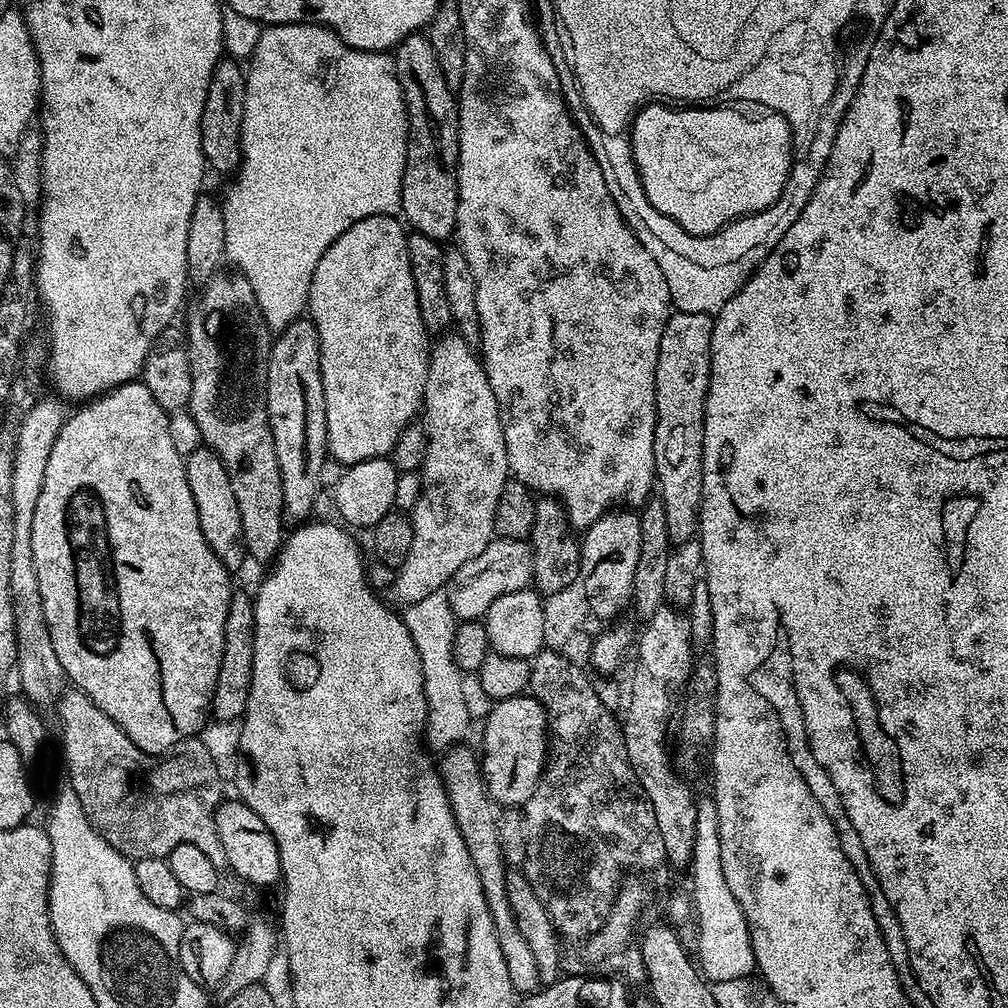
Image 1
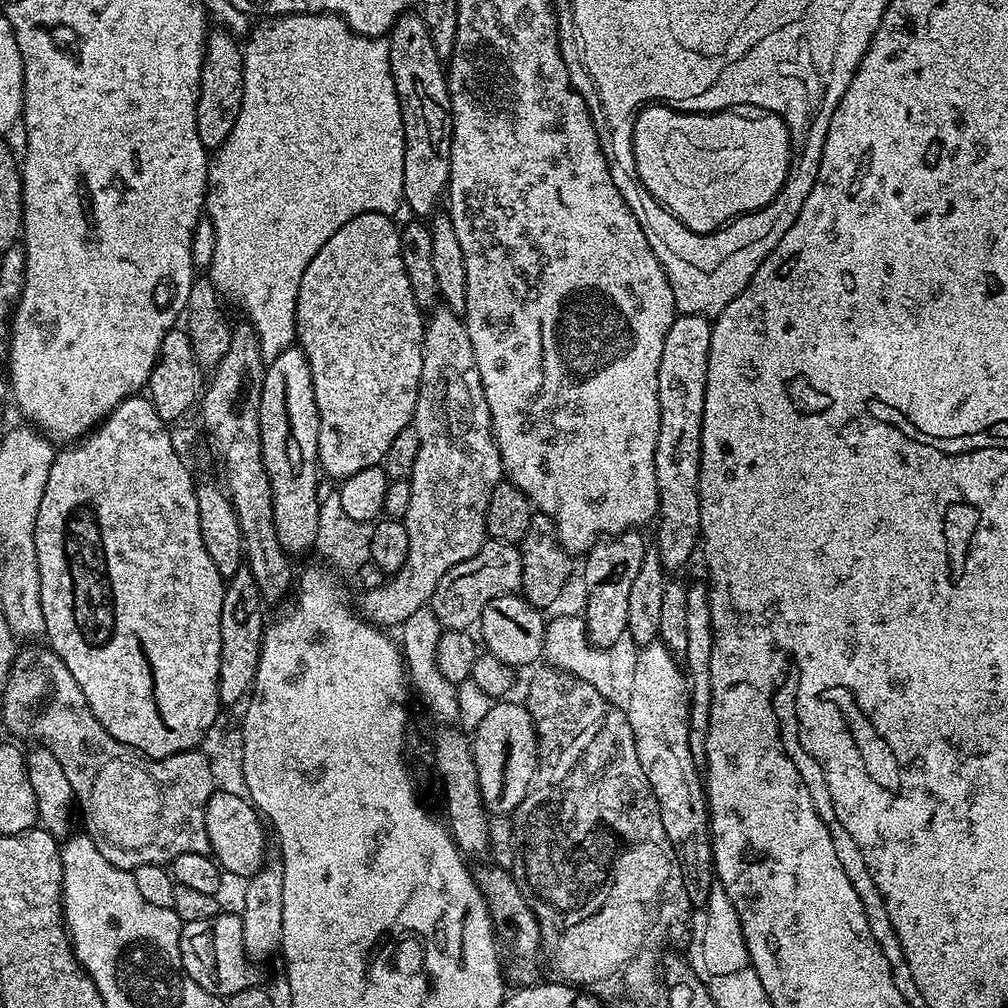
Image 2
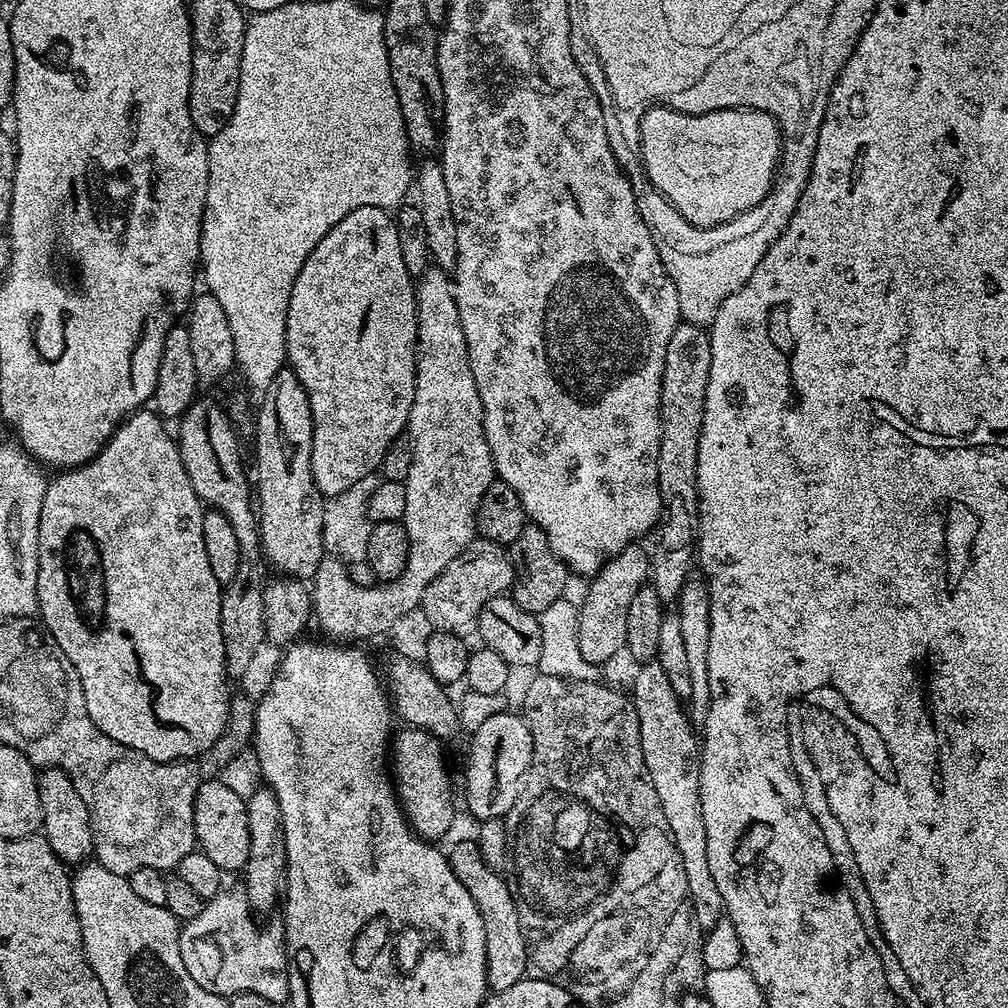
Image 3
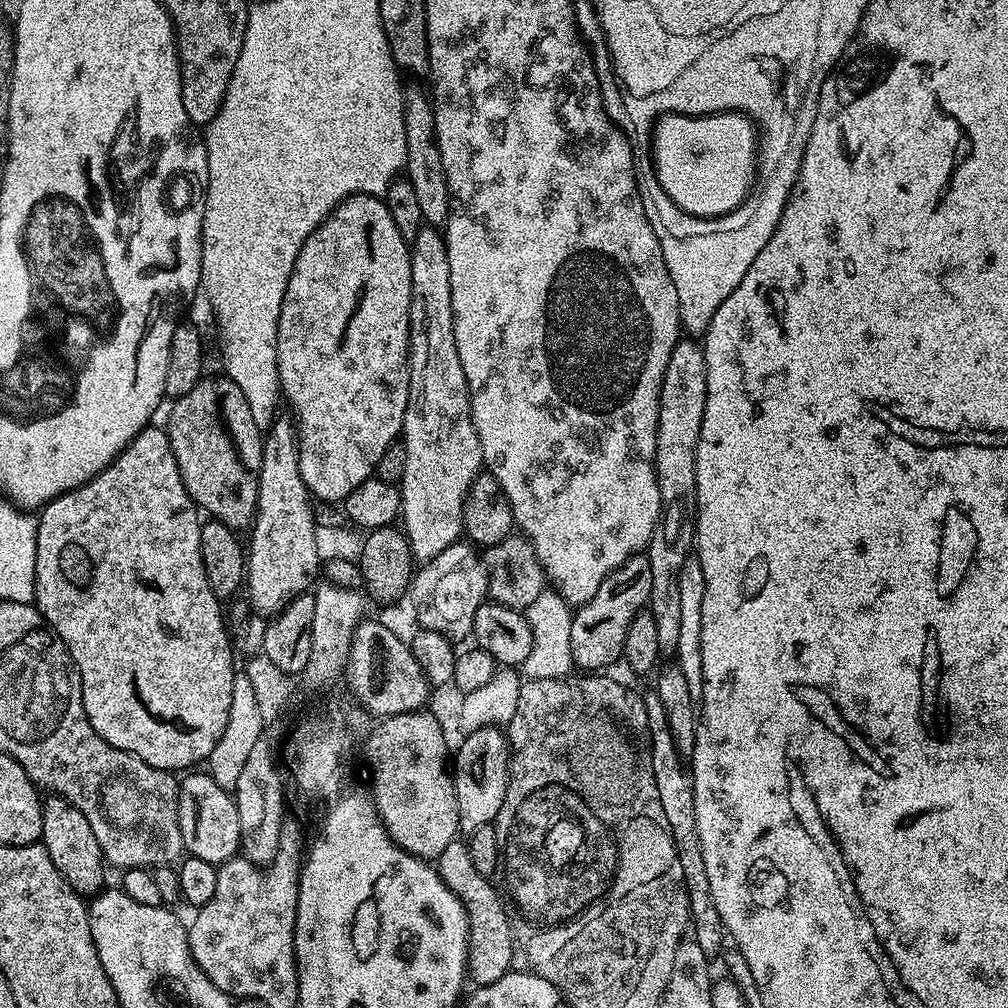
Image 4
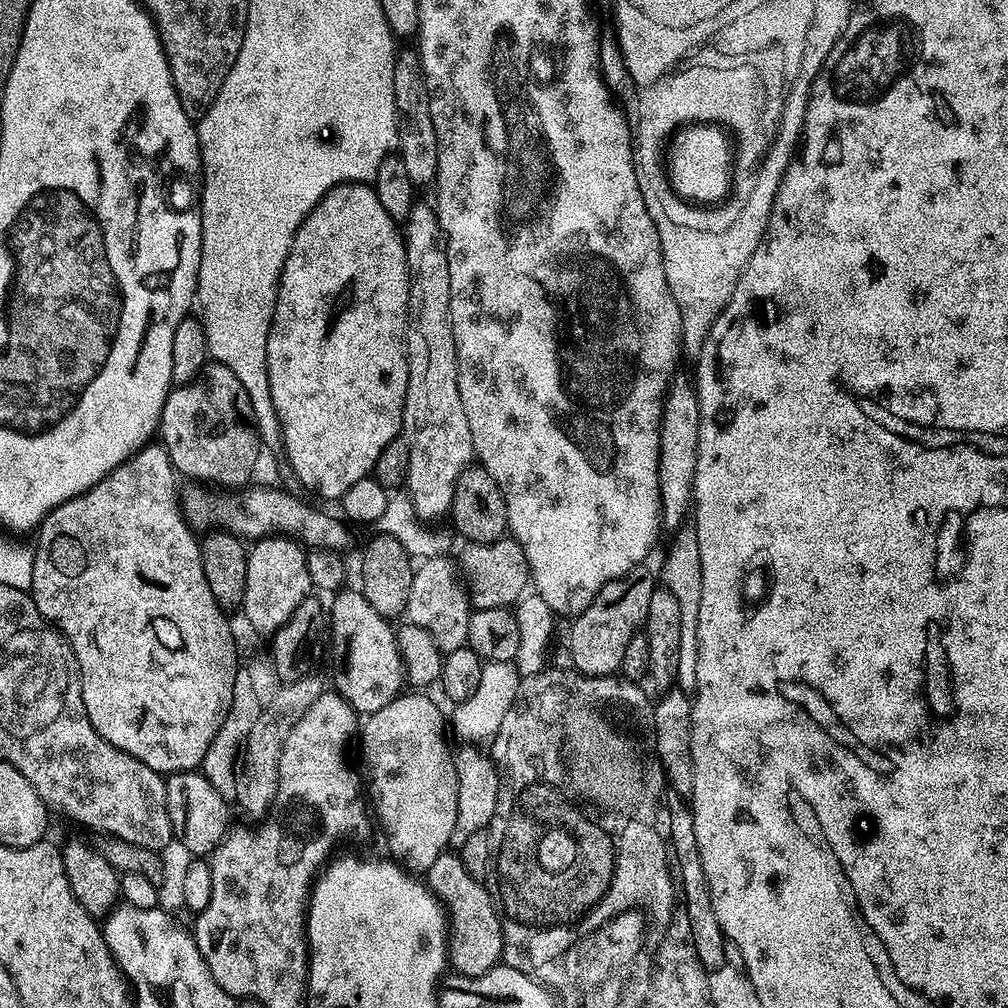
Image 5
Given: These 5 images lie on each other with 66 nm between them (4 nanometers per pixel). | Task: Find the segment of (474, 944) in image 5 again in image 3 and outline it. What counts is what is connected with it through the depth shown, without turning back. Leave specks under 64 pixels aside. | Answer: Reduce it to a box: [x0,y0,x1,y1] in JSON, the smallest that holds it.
[446,839,530,992]

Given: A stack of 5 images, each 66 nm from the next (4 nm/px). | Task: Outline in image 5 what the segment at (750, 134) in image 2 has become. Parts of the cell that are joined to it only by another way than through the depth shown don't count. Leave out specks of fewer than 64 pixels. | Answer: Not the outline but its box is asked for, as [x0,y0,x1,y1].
[666,124,734,206]

